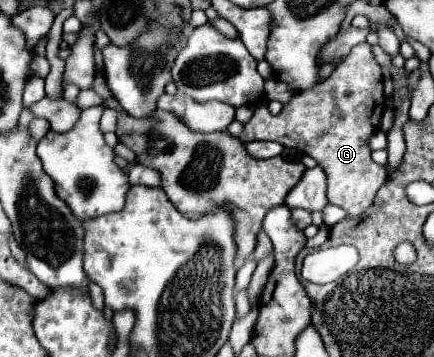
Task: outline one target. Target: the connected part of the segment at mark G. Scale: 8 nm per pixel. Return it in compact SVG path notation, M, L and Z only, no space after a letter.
M358 44L348 54L348 58L336 66L336 70L324 82L316 84L310 90L294 94L294 98L284 104L278 116L272 116L268 110L268 102L260 102L254 110L254 116L244 124L242 134L238 136L242 142L252 140L274 140L284 144L286 148L296 148L302 154L312 156L318 166L324 168L328 176L328 200L334 206L344 208L350 216L360 216L374 200L378 188L386 182L387 170L384 166L374 164L370 158L372 150L368 146L370 136L376 132L380 124L380 114L384 112L384 84L382 84L382 68L374 60L370 44Z

